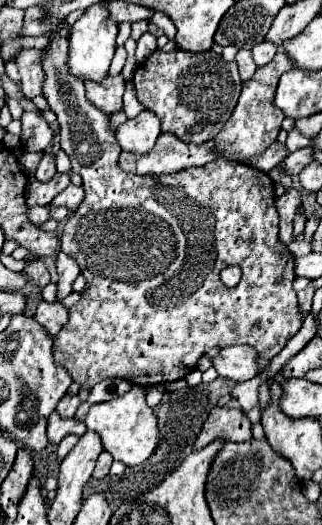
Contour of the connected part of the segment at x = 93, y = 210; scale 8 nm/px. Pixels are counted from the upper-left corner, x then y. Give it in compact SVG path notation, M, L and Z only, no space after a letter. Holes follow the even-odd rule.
M63 22L55 24L49 32L49 46L45 48L45 56L43 56L43 72L47 74L47 78L43 80L43 96L49 104L49 108L57 114L57 122L59 122L59 138L61 138L61 150L69 156L71 160L71 170L77 172L83 178L83 188L85 188L85 198L79 204L79 208L69 216L65 228L63 228L63 236L61 236L61 250L65 254L69 254L71 258L77 260L81 274L85 276L87 284L81 292L81 300L69 308L69 322L63 326L63 330L59 332L55 344L53 344L53 356L57 364L63 364L67 368L67 372L73 376L75 382L81 384L81 388L93 388L97 382L105 380L105 378L125 378L131 384L139 384L139 386L155 386L155 384L167 384L179 378L185 378L191 370L195 370L197 360L209 350L209 348L225 348L225 346L233 346L233 344L247 344L251 348L255 348L255 352L259 354L259 374L265 372L269 368L269 362L285 348L285 344L299 332L301 324L303 324L303 314L299 314L299 302L297 302L297 294L293 290L293 280L295 280L295 258L289 252L289 248L279 240L277 232L279 232L279 214L275 208L275 192L273 192L273 180L265 174L259 172L247 164L241 162L225 162L225 158L219 158L215 162L209 162L207 166L199 166L199 168L185 168L179 170L175 174L163 174L163 176L137 176L137 174L129 174L125 170L119 168L117 160L121 154L121 146L115 140L115 130L109 126L111 116L99 112L85 96L85 86L83 82L79 82L79 78L71 78L71 74L67 74L67 50L69 50L69 26ZM237 264L243 272L241 282L237 284L237 288L225 288L223 282L219 280L219 272L227 266Z

